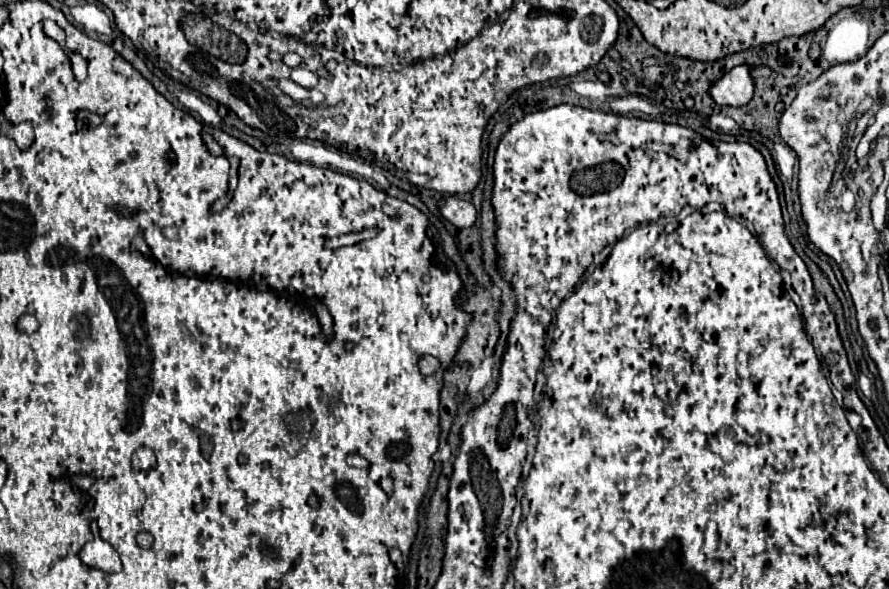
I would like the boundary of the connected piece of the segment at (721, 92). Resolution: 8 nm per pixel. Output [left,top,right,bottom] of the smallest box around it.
[709,65,753,107]

